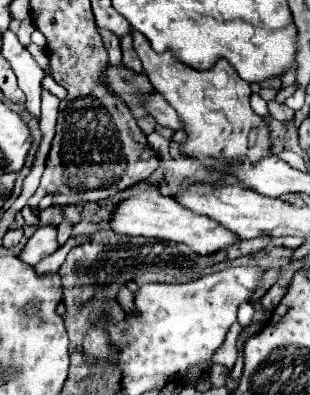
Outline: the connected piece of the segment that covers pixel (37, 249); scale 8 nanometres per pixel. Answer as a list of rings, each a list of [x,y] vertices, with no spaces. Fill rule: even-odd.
[[[42,226],[40,230],[36,230],[36,234],[26,242],[26,246],[22,248],[22,252],[18,254],[20,260],[24,260],[30,266],[36,266],[42,258],[46,258],[48,254],[58,250],[58,242],[56,242],[56,226]]]

